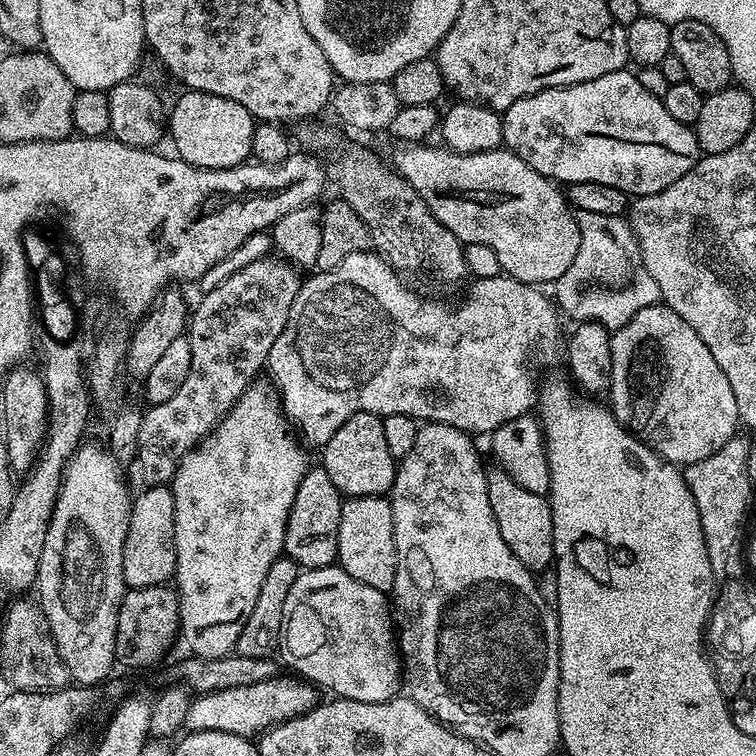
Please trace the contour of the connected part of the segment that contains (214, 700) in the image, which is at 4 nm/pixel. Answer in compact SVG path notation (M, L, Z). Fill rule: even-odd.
M273 678L256 682L254 686L234 686L234 690L218 690L197 695L190 710L186 710L184 728L188 732L225 732L239 736L255 737L275 724L302 715L318 703L317 689L311 683L297 679Z

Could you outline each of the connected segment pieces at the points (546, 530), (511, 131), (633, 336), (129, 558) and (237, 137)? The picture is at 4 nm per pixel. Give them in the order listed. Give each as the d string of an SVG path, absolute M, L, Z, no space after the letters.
M498 466L488 472L488 493L490 494L490 510L494 510L494 518L498 522L498 530L502 530L502 538L506 546L533 574L540 574L554 560L554 518L552 505L538 494L530 494L523 486L518 486L510 474L506 474Z
M621 70L614 74L602 74L602 78L594 78L590 82L571 84L565 88L547 88L538 94L518 98L518 102L514 102L514 106L510 106L502 114L504 122L503 147L518 158L522 158L522 162L526 162L526 166L538 170L538 174L542 174L547 180L560 186L584 182L602 183L605 186L616 187L632 198L658 194L658 190L666 190L666 186L670 186L670 182L678 182L678 178L682 178L682 174L686 174L700 160L702 153L698 146L698 138L689 125L678 122L678 118L674 118L668 113L661 97L650 94L650 90L645 90L642 87L642 82L638 82L635 71L628 71Z
M663 303L638 310L638 314L634 314L634 318L630 318L630 322L626 322L625 325L611 333L611 338L612 386L610 397L612 396L612 404L610 403L610 411L616 415L616 420L623 428L643 440L649 448L658 452L662 459L668 460L671 464L677 466L687 466L714 454L714 450L726 446L726 442L730 442L730 438L737 435L738 425L740 424L738 402L734 402L734 390L730 390L730 382L726 379L726 374L722 374L718 362L714 362L714 354L710 354L706 342L702 342L702 338L698 338L698 334L694 334L694 330L690 330L689 324L682 322L682 318L678 318L678 314L674 314L674 310L670 310Z
M148 486L143 490L135 493L132 501L126 546L122 550L122 574L128 588L158 588L176 575L174 494L168 486Z
M181 91L176 105L170 108L170 140L176 147L175 155L196 168L233 168L245 163L252 156L252 139L257 121L246 110L246 106L238 106L230 98L222 98L209 92Z

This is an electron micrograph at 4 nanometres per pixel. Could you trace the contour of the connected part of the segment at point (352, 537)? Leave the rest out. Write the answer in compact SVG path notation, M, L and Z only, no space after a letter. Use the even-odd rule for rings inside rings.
M354 496L341 503L336 558L339 567L344 568L351 578L385 594L391 593L398 566L391 499L384 496Z

